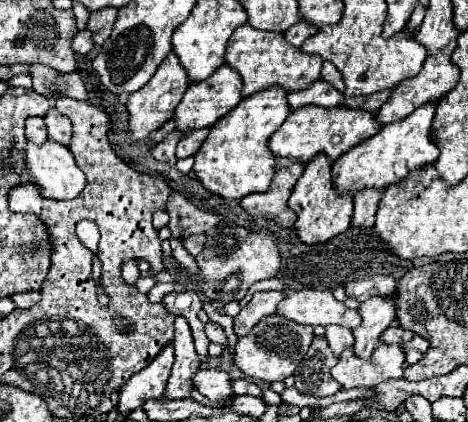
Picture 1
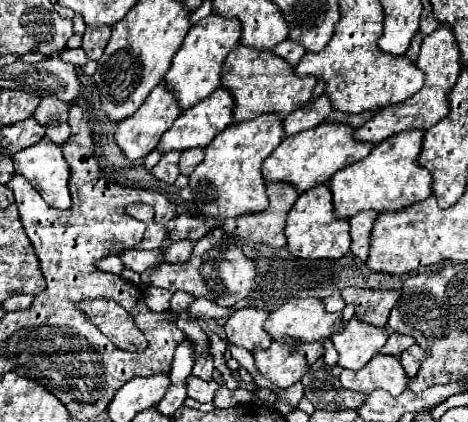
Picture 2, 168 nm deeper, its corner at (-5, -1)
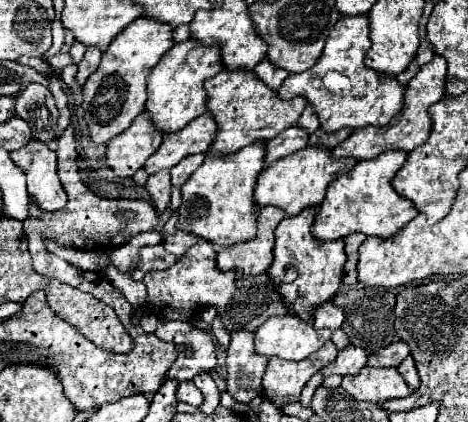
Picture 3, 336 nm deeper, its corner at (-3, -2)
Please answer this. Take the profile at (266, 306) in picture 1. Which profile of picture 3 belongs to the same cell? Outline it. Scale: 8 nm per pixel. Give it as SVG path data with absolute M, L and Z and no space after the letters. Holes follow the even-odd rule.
M247 329L233 331L227 347L227 393L243 403L261 393L261 377L269 361L255 353L253 337Z

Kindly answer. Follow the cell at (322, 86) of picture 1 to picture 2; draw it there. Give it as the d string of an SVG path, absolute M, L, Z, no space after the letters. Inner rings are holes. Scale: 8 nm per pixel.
M323 94L321 98L317 98L317 100L309 102L309 104L305 104L303 108L291 112L283 120L285 136L295 136L299 132L315 128L317 124L321 124L325 120L325 116L329 116L329 112L331 112L331 104L329 104L327 96Z

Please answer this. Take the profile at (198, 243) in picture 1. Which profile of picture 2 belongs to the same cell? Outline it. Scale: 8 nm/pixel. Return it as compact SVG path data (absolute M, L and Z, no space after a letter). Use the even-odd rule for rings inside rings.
M183 240L183 242L173 242L167 246L167 250L163 252L163 262L167 264L179 264L179 262L187 262L189 254L191 254L193 242L191 240Z

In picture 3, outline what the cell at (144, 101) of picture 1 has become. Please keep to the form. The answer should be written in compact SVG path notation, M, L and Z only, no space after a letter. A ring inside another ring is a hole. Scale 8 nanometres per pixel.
M139 113L125 133L119 133L107 143L107 165L117 177L133 177L145 165L151 153L163 141L163 133L155 129L149 113Z

